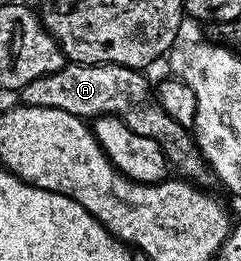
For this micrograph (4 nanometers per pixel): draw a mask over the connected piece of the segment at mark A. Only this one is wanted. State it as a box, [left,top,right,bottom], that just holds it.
[18,63,210,185]

